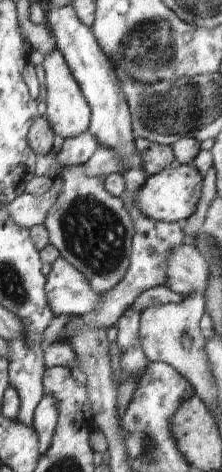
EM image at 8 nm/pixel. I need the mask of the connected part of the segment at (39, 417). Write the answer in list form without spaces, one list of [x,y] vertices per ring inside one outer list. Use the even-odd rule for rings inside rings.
[[[51,394],[43,395],[31,411],[32,425],[37,432],[37,449],[40,455],[45,454],[51,446],[58,424],[58,414],[57,401]]]

